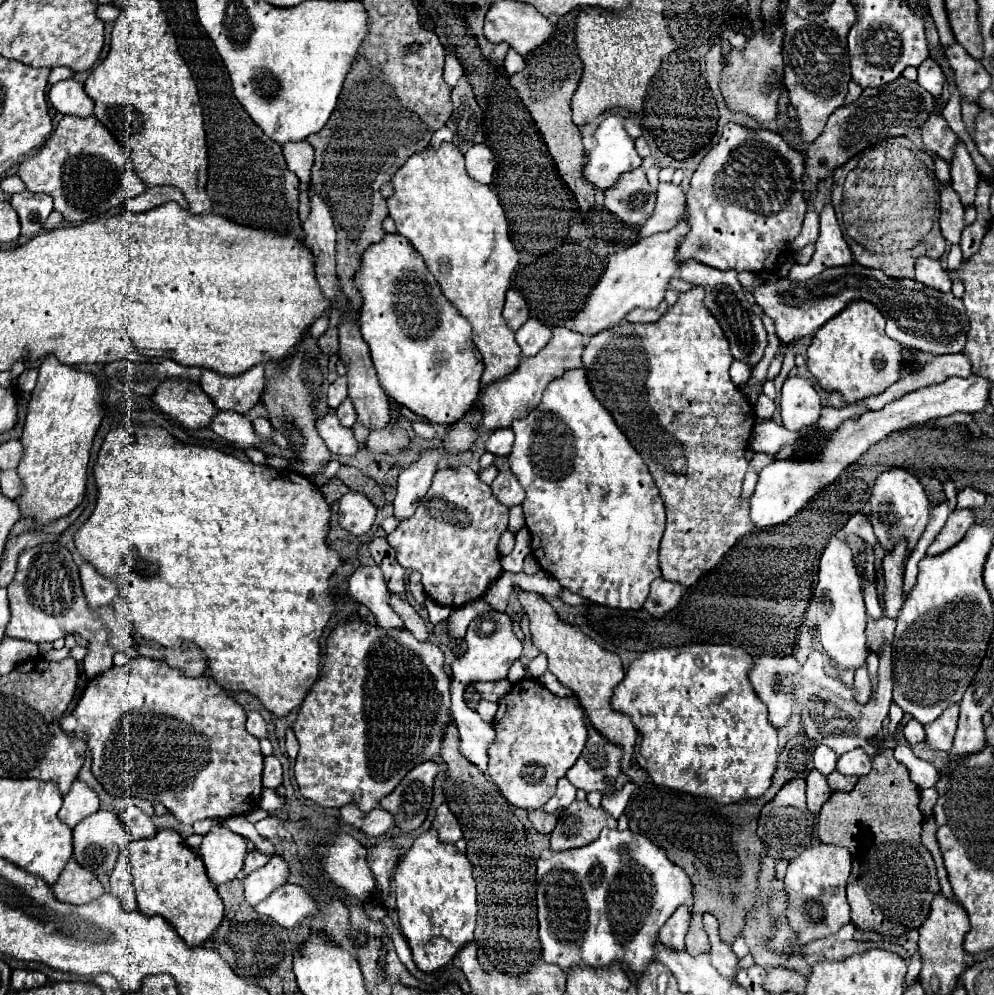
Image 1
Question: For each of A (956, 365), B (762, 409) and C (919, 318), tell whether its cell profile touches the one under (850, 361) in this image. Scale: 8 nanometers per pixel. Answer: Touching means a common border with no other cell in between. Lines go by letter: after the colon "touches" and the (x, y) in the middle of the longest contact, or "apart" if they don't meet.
A: touches (884, 391)
B: apart
C: touches (872, 306)

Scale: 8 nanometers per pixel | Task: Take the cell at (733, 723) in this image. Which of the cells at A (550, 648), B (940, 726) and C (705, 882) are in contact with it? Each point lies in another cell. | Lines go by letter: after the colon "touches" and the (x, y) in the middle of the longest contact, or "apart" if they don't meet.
A: touches (620, 711)
B: apart
C: touches (714, 800)

